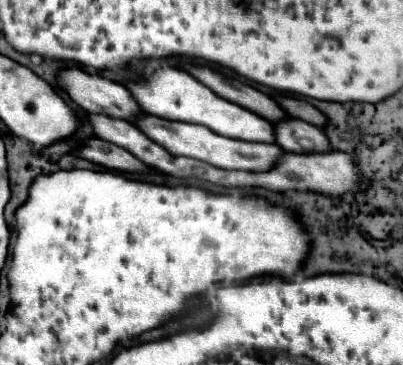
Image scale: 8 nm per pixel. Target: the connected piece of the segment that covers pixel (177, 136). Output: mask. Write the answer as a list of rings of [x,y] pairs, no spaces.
[[[142,113],[136,119],[130,121],[136,125],[142,133],[146,133],[152,141],[168,149],[172,155],[186,155],[186,157],[196,157],[200,161],[208,161],[210,165],[220,165],[224,169],[254,169],[254,171],[264,171],[268,165],[272,165],[272,157],[280,153],[280,147],[276,143],[252,143],[252,141],[238,141],[230,137],[216,135],[204,125],[192,125],[192,123],[180,123],[180,121],[168,121],[160,119],[156,115]]]

